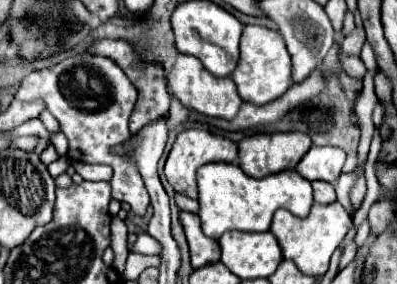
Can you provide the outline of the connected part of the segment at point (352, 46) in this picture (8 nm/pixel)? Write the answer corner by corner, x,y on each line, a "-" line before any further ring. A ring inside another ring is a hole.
355,27
353,33
351,33
349,37
345,37
345,41
343,41
343,45
341,45
341,51
347,53
347,55
359,55
361,45
365,43
365,39
367,39
367,37
365,37
363,27

